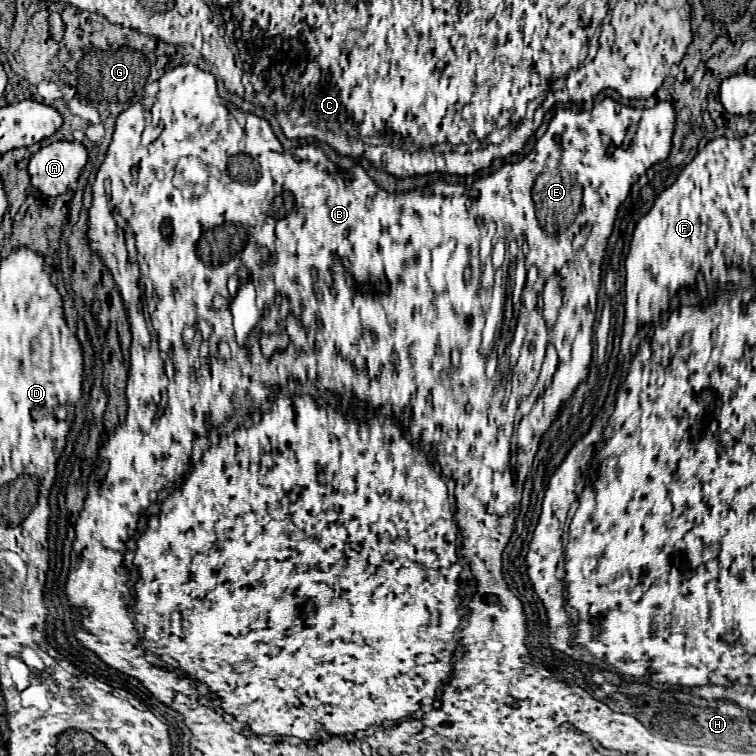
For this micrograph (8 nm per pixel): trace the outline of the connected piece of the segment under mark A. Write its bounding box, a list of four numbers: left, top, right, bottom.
[29,141,89,195]

